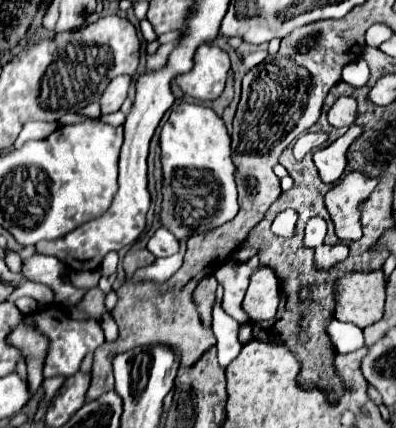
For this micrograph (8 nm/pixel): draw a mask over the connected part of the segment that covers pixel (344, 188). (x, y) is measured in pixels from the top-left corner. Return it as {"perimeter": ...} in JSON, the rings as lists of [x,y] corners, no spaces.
{"perimeter":[[[348,172],[326,192],[326,210],[340,240],[357,241],[362,237],[358,204],[368,198],[376,182],[376,178],[368,178],[362,172]]]}

